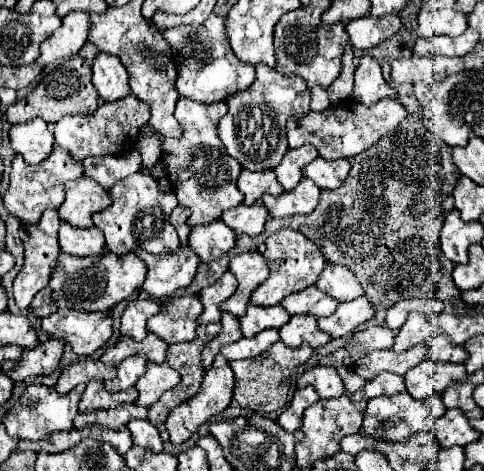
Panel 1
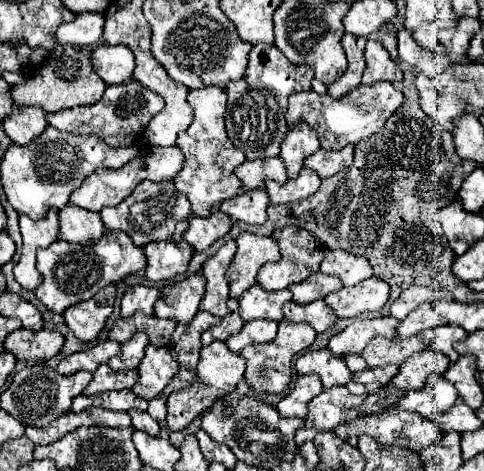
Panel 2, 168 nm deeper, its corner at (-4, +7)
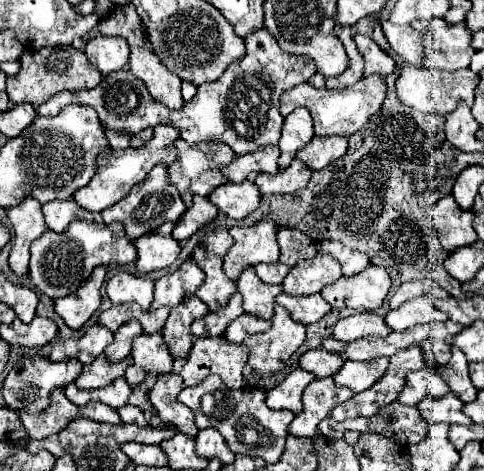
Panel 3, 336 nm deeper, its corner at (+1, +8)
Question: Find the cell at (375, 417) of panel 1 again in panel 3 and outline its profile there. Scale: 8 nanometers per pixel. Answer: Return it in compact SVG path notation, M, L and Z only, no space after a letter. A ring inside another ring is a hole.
M417 370L407 374L405 384L405 404L417 406L425 396L439 398L447 392L447 384L443 384L441 376L433 370Z

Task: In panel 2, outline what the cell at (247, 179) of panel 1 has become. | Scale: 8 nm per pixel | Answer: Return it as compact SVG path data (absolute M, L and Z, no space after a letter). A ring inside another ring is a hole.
M264 157L256 161L244 161L236 167L236 177L242 181L242 191L252 191L264 185L266 179L284 183L288 179L286 167L280 157Z

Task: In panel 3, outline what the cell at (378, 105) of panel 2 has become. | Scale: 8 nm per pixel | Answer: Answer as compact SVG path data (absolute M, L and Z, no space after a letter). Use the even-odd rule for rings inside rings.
M379 74L367 76L367 78L359 80L359 84L353 84L351 88L343 88L343 90L327 90L327 88L313 88L309 84L299 84L295 88L283 92L281 114L287 116L295 108L305 106L305 108L309 108L309 112L313 116L317 136L345 136L345 138L349 138L351 134L359 132L367 124L367 120L371 116L375 116L375 112L379 112L385 96L387 96L387 86L385 86L383 76L379 76Z

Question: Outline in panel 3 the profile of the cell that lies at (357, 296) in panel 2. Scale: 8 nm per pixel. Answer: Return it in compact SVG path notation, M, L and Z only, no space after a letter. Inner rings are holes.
M369 266L361 274L351 278L339 278L337 282L325 286L321 296L331 304L331 308L355 308L355 310L377 310L387 292L391 280L389 274L379 266Z

